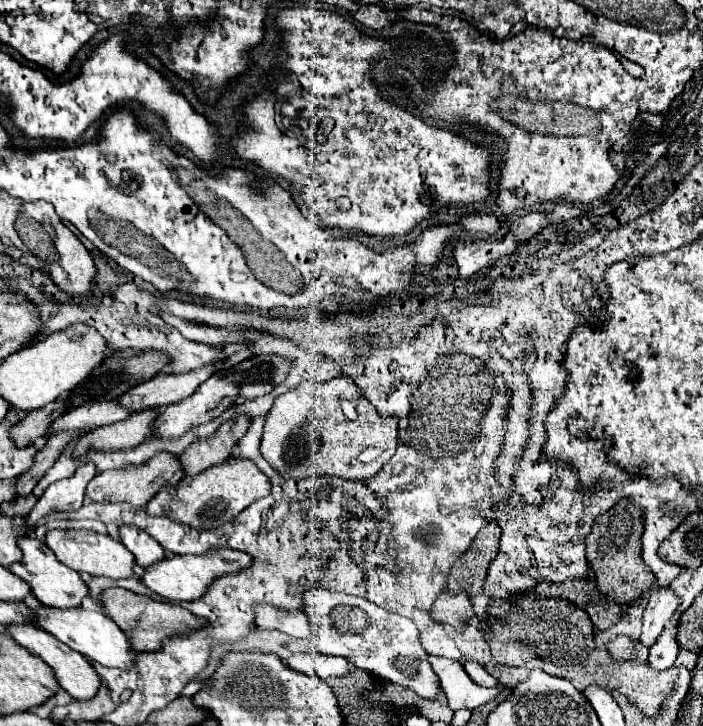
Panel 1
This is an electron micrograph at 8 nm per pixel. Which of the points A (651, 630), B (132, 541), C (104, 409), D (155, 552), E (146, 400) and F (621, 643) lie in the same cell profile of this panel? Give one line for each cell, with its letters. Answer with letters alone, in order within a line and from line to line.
A
B D
C
E
F

